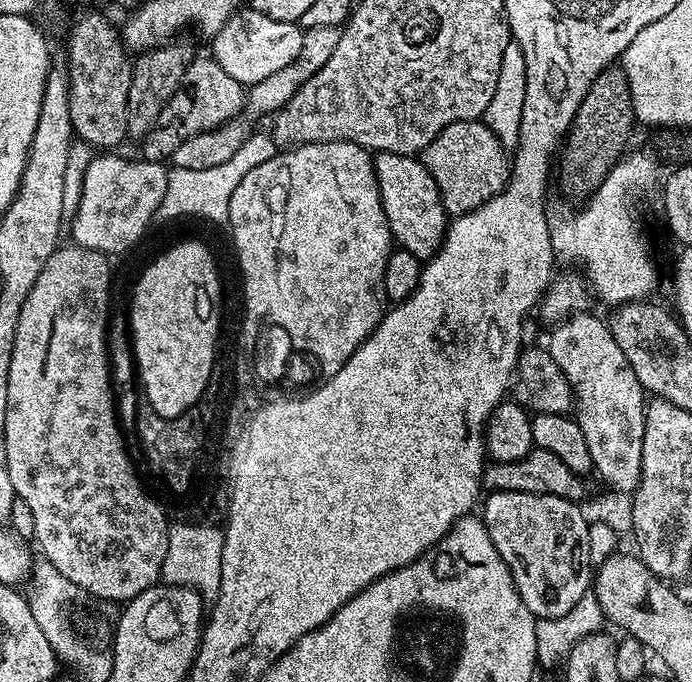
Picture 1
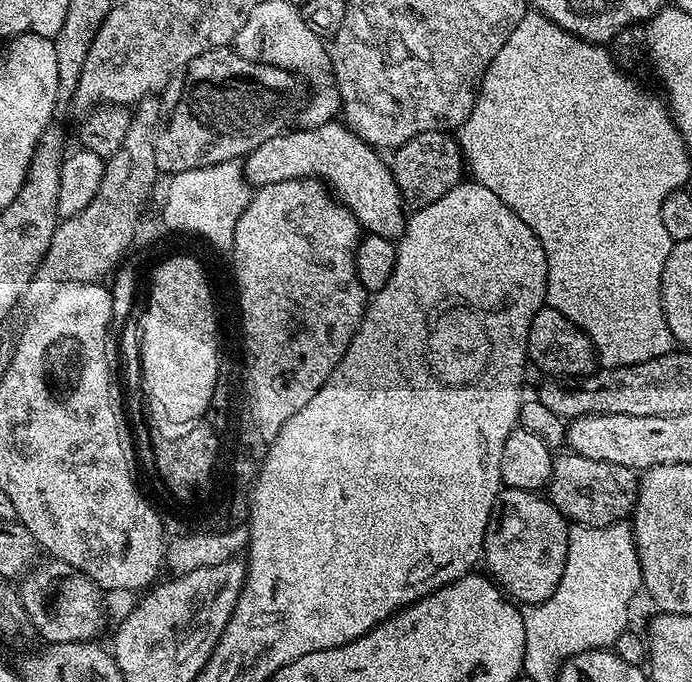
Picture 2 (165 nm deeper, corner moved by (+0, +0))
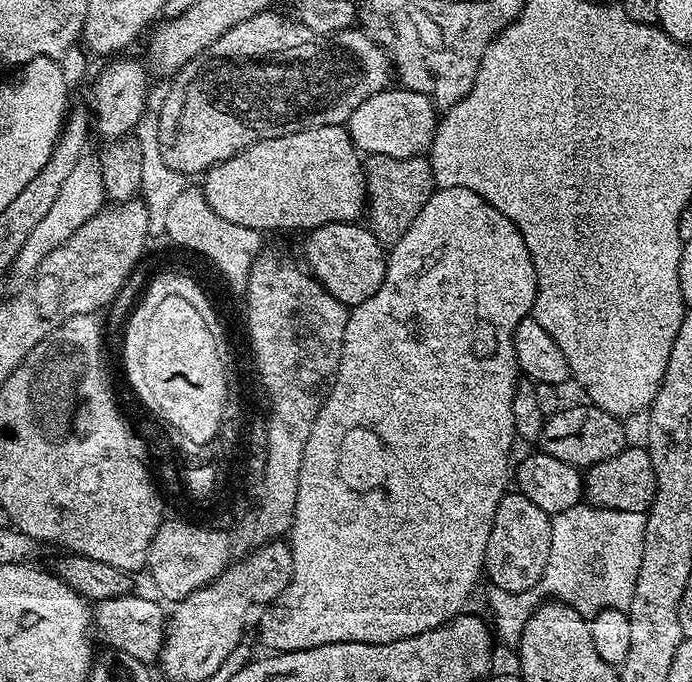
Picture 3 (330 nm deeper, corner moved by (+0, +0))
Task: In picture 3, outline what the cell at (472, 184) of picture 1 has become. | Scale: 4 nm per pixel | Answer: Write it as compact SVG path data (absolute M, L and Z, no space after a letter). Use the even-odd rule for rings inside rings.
M423 155L410 158L368 156L364 160L364 183L368 185L366 226L385 246L396 244L398 238L406 234L410 222L414 222L418 210L422 210L434 191L432 165Z

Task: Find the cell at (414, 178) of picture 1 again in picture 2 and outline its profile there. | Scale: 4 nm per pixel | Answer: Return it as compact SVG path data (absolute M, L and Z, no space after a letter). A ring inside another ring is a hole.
M331 122L317 128L285 130L270 138L270 142L262 142L262 146L246 157L243 165L244 174L252 186L305 178L323 180L340 203L354 214L367 235L396 242L404 233L406 208L392 177L389 161L380 156L383 155L371 144L358 138L358 134L354 134L346 124Z

